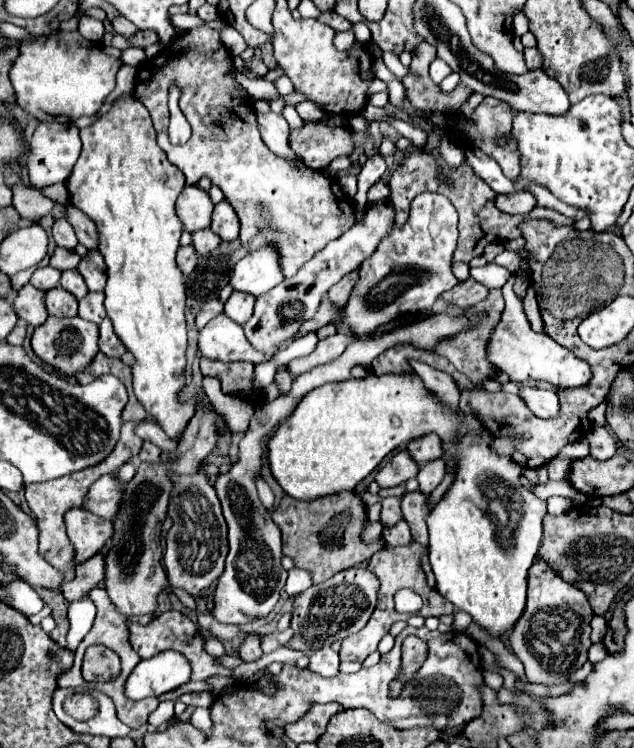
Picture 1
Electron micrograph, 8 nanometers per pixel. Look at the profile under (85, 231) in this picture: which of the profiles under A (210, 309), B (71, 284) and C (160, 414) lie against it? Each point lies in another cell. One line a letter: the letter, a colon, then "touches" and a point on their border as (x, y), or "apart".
A: apart
B: apart
C: touches (90, 218)

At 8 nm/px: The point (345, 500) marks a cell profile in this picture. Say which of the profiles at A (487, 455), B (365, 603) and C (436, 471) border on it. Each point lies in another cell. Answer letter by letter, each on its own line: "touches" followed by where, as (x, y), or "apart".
A: touches (317, 498)
B: touches (344, 569)
C: apart

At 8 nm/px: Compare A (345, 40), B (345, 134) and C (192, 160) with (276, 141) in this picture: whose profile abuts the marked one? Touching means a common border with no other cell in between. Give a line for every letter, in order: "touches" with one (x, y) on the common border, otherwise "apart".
A: apart
B: touches (292, 147)
C: touches (269, 148)

